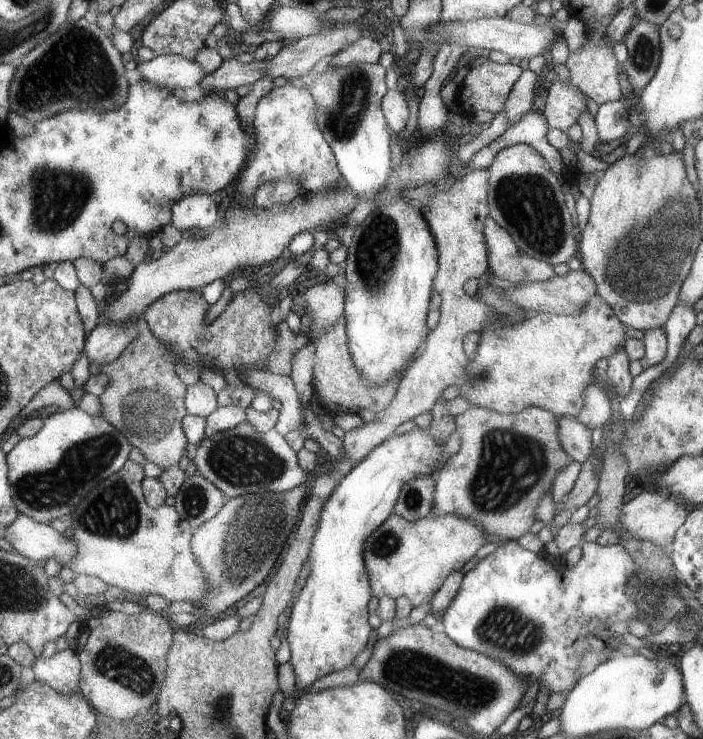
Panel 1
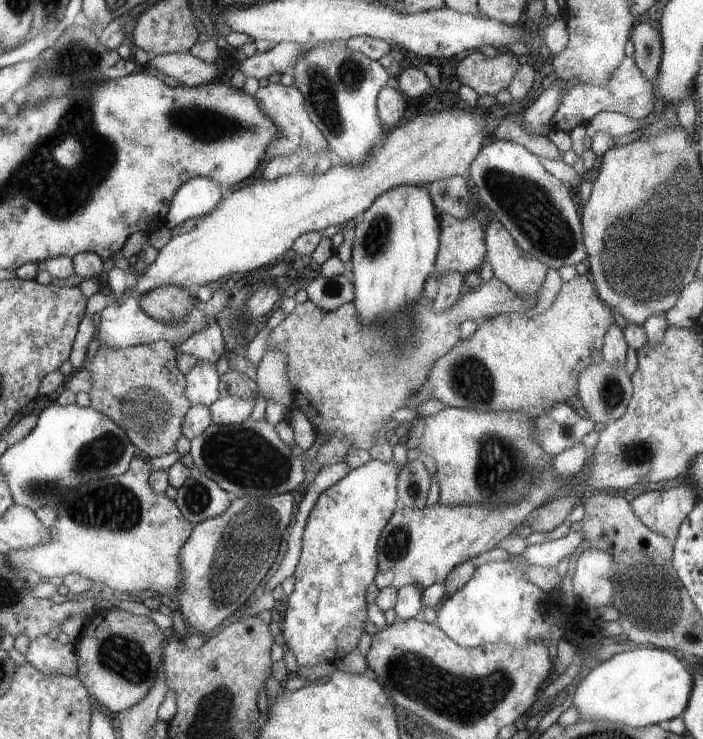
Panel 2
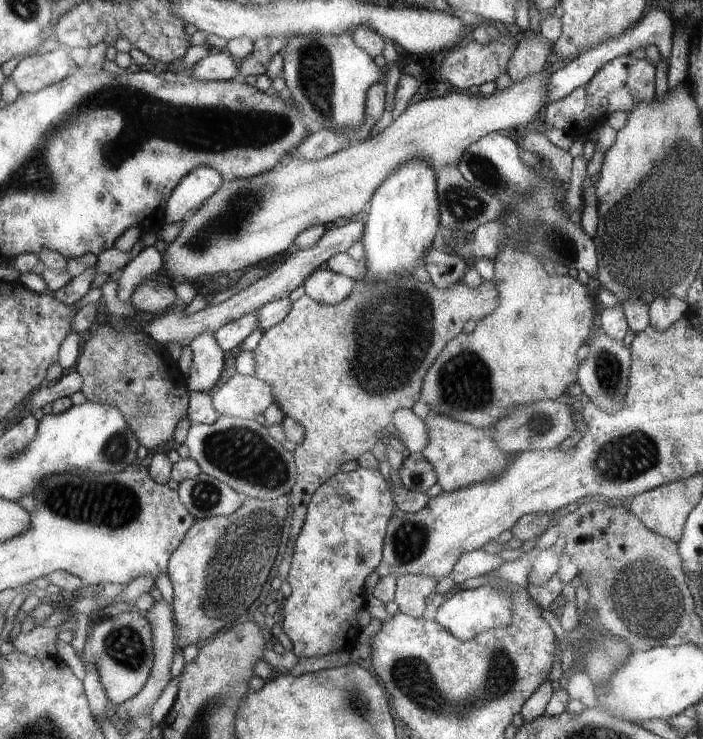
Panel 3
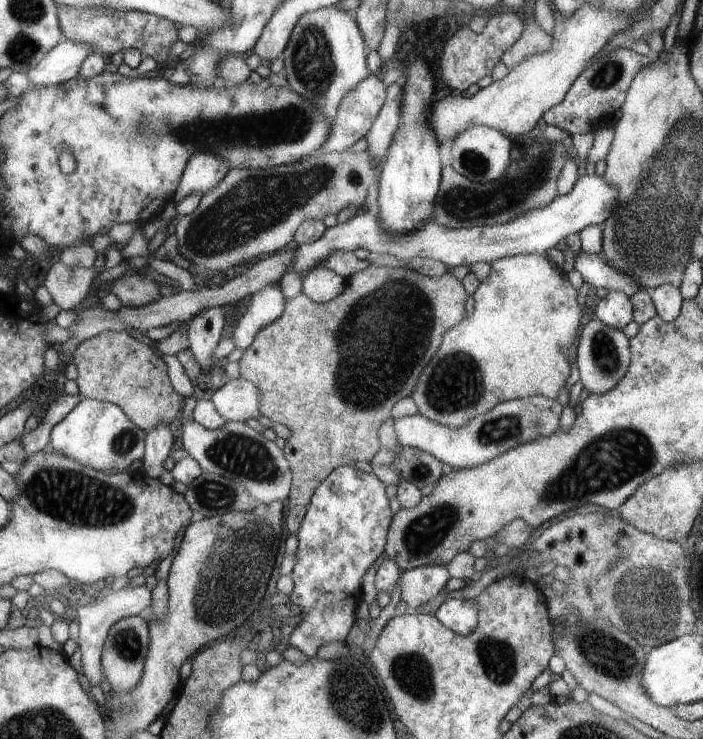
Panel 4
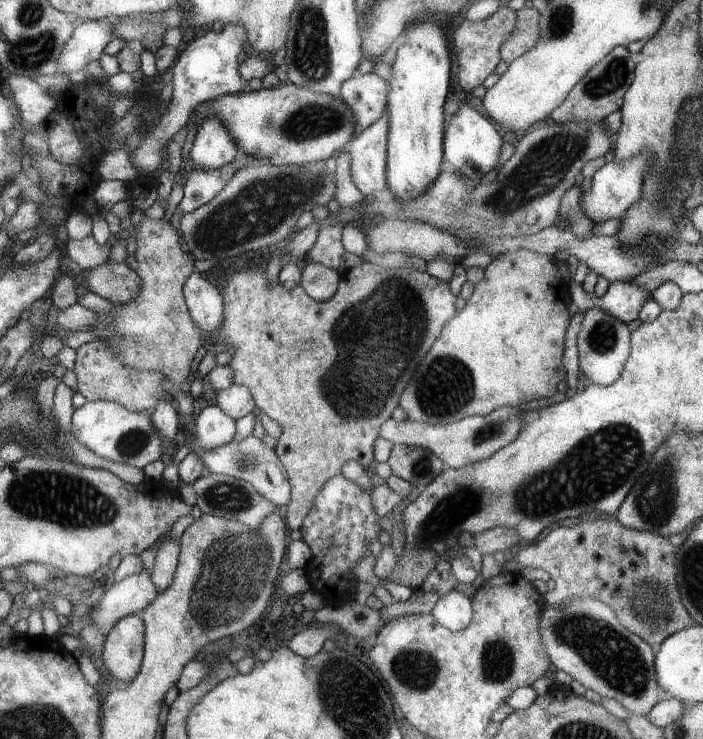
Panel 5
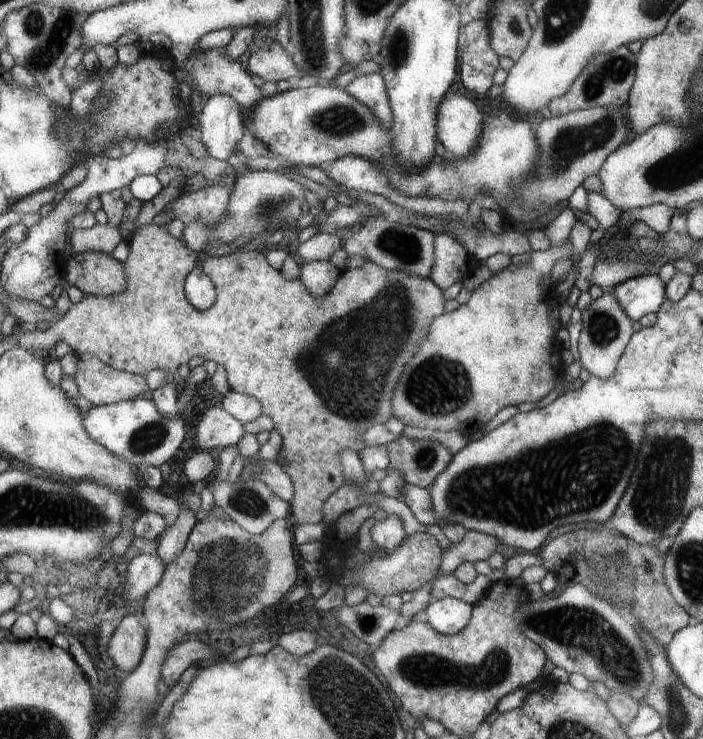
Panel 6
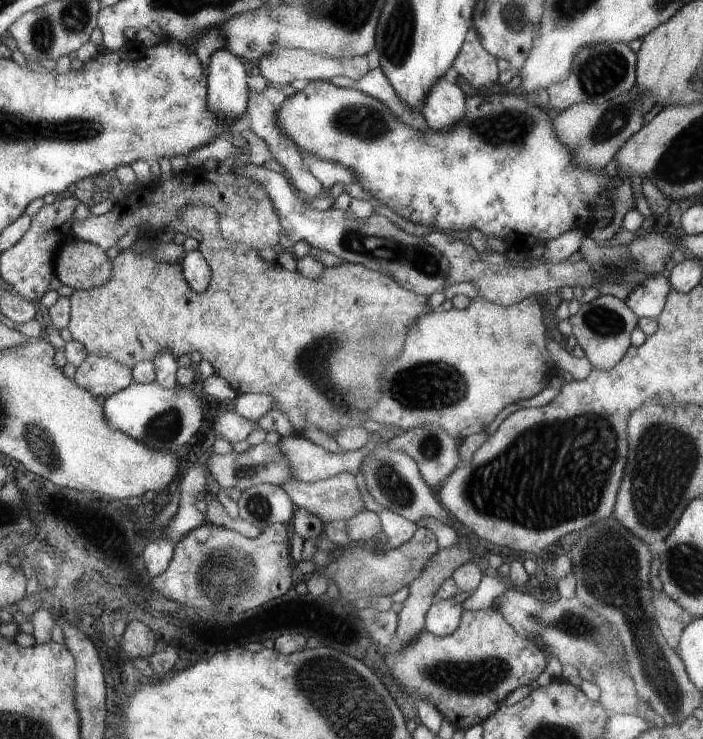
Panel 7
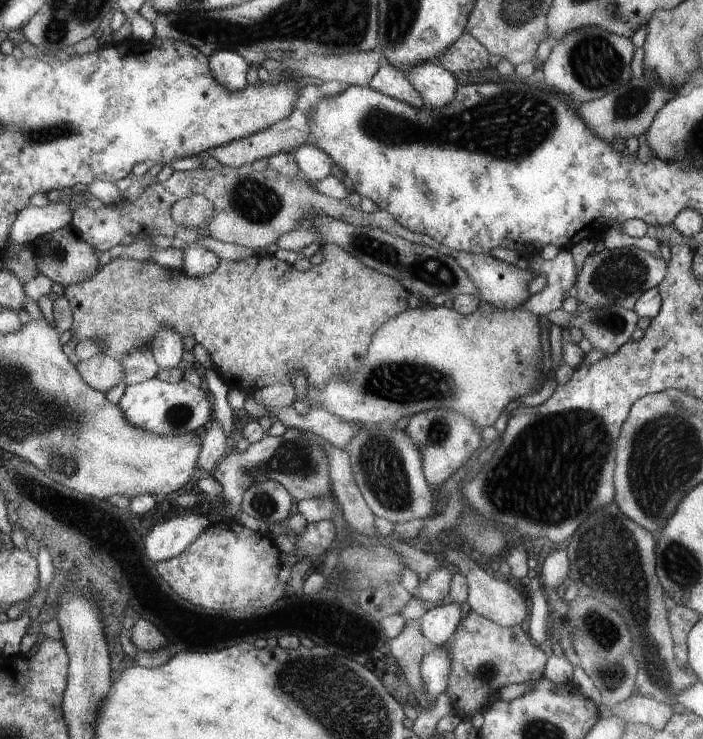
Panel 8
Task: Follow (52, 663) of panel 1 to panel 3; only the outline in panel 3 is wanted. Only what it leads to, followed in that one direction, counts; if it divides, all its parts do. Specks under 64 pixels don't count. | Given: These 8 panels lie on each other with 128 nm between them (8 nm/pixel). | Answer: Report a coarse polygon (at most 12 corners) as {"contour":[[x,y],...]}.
{"contour":[[37,625],[11,635],[17,651],[47,658],[57,655],[54,627]]}

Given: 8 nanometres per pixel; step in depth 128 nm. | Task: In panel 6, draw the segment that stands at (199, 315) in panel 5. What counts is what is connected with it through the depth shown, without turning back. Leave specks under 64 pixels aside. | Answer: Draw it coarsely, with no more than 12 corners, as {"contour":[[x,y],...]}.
{"contour":[[190,265],[186,297],[196,309],[209,310],[215,288],[201,265]]}

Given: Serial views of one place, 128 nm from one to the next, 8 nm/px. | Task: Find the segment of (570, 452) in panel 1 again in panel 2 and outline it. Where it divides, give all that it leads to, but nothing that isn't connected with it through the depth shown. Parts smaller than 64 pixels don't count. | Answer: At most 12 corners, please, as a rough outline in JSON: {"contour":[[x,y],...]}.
{"contour":[[569,403],[533,420],[551,457],[577,444],[594,424]]}

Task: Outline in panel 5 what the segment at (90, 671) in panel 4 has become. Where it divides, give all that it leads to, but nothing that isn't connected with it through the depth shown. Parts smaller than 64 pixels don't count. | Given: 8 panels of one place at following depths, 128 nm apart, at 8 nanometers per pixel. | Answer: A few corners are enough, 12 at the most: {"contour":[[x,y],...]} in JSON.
{"contour":[[147,570],[117,581],[93,610],[107,638],[157,594]]}

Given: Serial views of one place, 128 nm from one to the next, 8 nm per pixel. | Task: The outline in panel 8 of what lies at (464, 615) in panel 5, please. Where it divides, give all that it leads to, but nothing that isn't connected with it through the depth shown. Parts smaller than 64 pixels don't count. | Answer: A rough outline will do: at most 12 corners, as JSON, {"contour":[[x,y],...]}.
{"contour":[[441,604],[418,620],[432,645],[447,643],[460,624],[460,606]]}

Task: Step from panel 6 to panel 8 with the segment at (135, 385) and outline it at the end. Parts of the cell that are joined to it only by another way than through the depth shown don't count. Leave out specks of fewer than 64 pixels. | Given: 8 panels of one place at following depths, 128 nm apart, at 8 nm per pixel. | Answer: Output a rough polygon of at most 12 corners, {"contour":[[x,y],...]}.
{"contour":[[101,352],[77,365],[96,390],[109,392],[122,381],[119,361]]}

